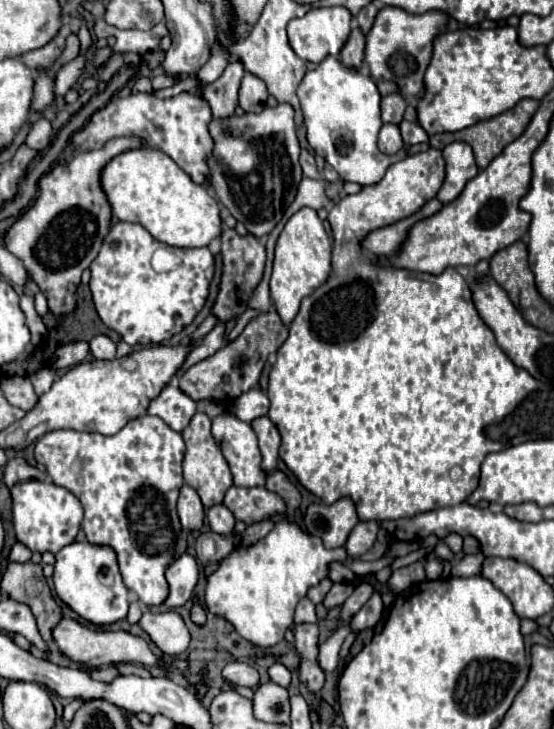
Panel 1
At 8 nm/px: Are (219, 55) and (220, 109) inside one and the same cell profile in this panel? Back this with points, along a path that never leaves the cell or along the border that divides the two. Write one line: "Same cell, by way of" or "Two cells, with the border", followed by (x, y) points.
Two cells, with the border (200, 85), (211, 84), (218, 80), (229, 63)

